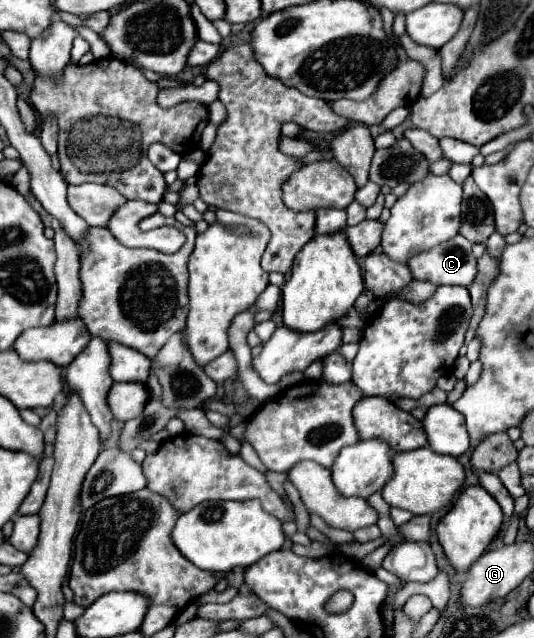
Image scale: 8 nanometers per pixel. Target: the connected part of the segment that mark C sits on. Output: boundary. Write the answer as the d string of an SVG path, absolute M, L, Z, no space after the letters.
M455 235L431 251L423 251L411 257L407 265L415 279L431 281L437 285L469 287L477 271L471 243L463 235Z

